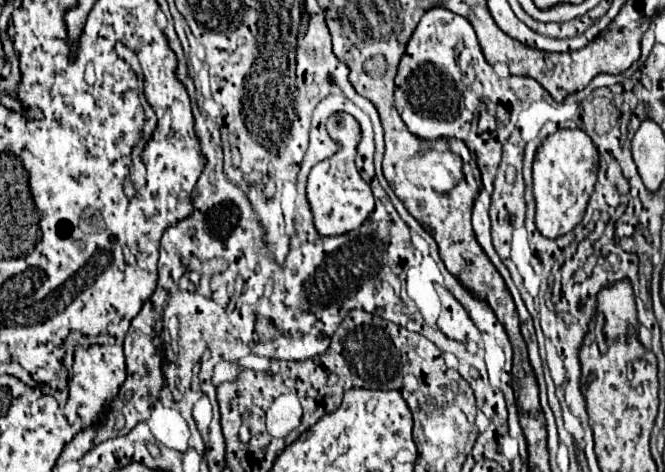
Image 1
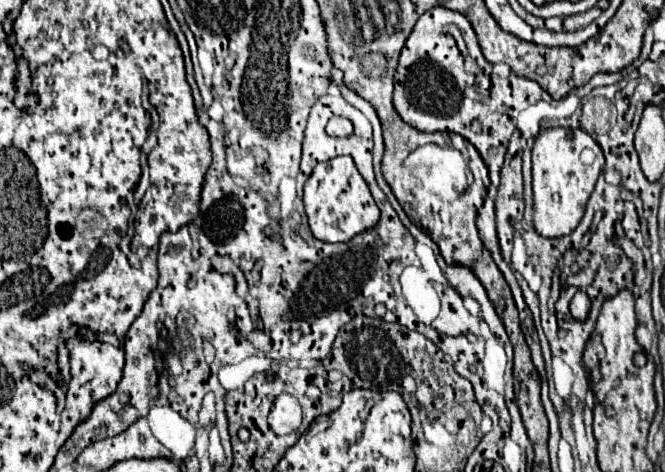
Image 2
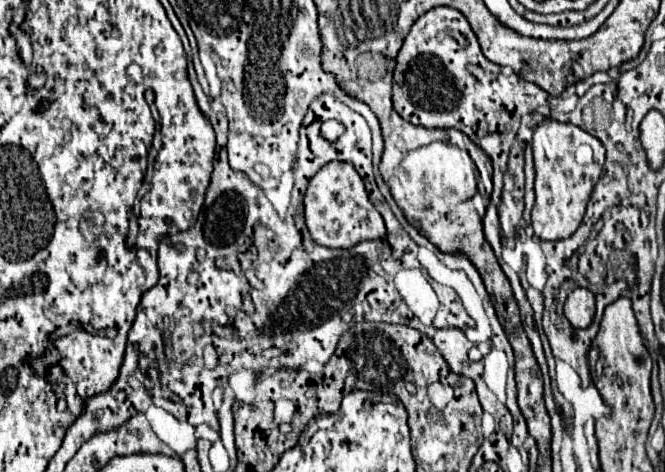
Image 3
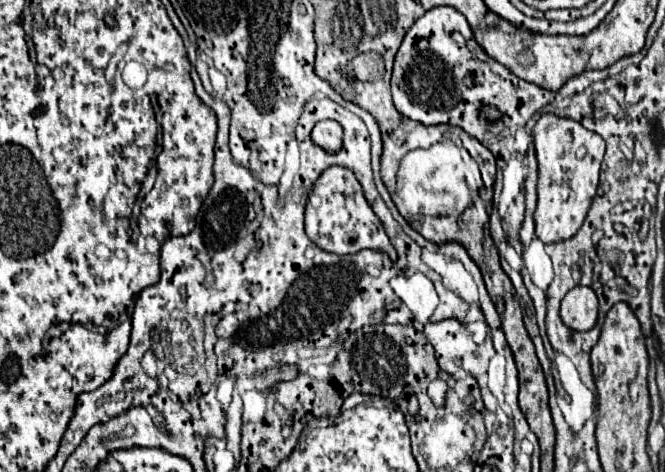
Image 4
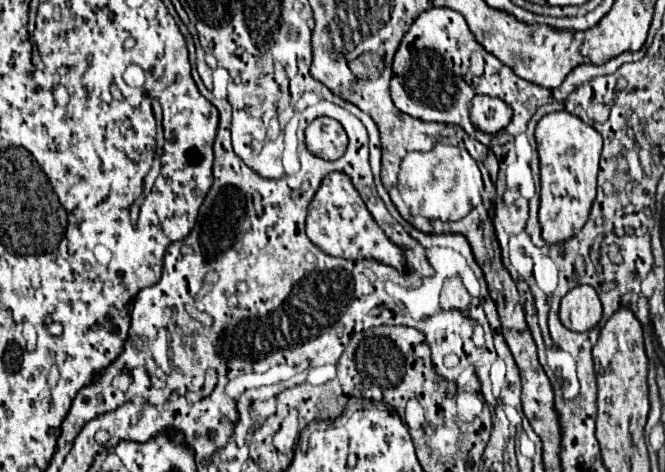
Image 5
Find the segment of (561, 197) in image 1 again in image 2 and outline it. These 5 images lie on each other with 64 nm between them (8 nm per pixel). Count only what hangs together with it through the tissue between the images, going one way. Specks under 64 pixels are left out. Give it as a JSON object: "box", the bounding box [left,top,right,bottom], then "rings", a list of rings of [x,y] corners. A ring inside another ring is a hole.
{"box":[532,128,604,238],"rings":[[[554,128],[538,134],[536,160],[532,160],[532,188],[534,188],[534,228],[544,238],[560,238],[570,234],[582,220],[586,202],[596,186],[604,154],[600,146],[584,130]],[[592,150],[594,162],[584,164],[582,152]]]}

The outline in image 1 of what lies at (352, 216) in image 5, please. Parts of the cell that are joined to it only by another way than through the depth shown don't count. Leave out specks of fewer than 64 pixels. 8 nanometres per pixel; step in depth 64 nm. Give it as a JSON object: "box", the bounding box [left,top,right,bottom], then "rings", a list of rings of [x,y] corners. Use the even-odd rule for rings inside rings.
{"box":[308,112,374,236],"rings":[[[338,112],[328,118],[328,130],[336,132],[332,138],[338,142],[338,152],[318,162],[308,176],[308,202],[314,214],[314,226],[322,236],[336,236],[358,228],[374,210],[374,198],[370,186],[362,180],[354,166],[356,146],[360,142],[360,124],[346,112]],[[352,132],[352,134],[350,134]]]}

